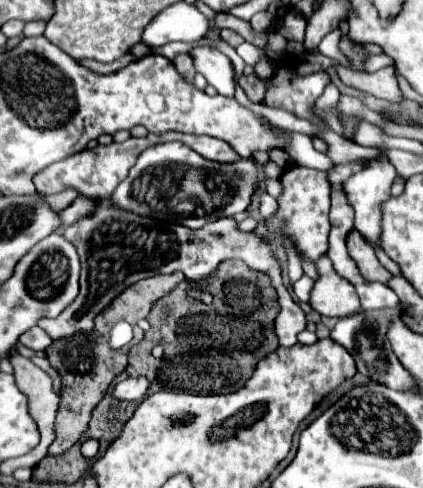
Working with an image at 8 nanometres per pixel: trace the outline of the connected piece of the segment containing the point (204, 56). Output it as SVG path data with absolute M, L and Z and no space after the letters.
M193 50L191 56L197 72L201 72L221 96L235 96L235 70L225 54L219 50Z

